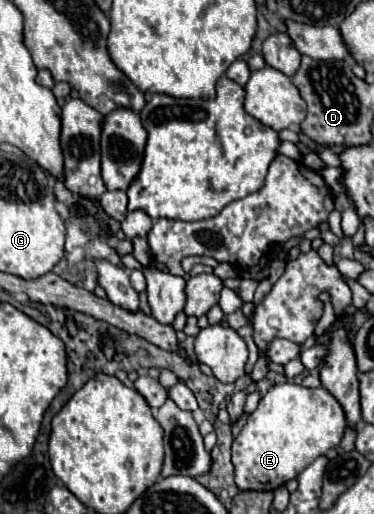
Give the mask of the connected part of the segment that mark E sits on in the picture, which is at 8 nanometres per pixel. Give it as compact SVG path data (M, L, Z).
M295 383L273 385L233 441L237 487L241 491L275 491L289 479L295 479L305 465L337 447L345 427L345 413L327 389L309 389Z

